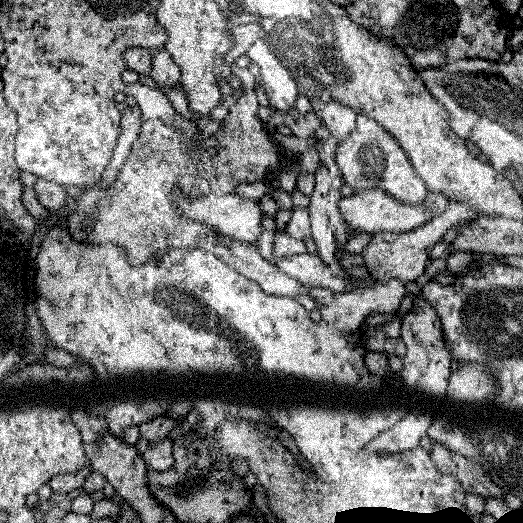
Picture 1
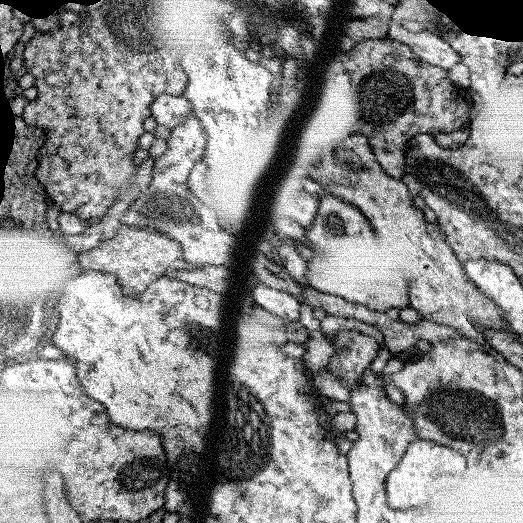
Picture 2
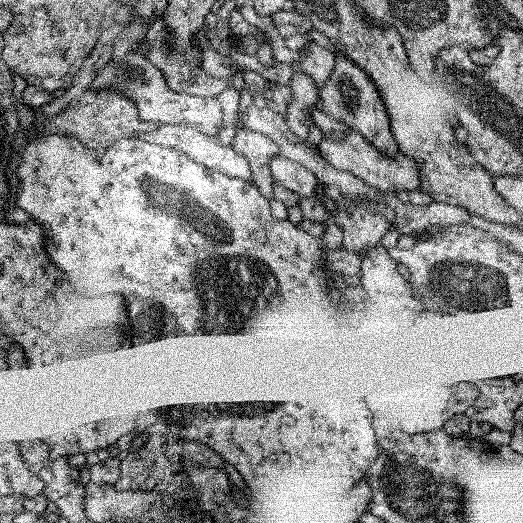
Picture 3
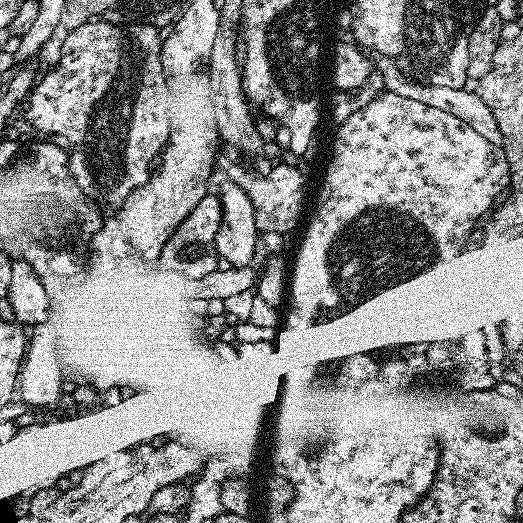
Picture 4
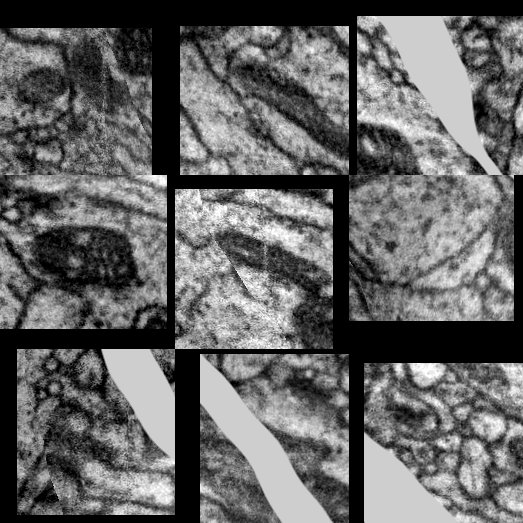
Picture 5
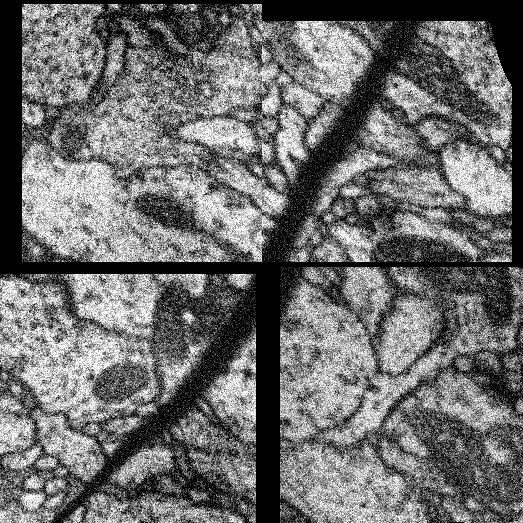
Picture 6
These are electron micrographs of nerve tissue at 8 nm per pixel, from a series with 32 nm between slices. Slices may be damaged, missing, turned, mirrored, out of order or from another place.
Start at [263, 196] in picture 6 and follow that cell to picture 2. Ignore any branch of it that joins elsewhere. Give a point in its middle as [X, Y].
[279, 303]

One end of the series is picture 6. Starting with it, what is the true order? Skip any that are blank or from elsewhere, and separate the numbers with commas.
6, 1, 4, 5, 3, 2

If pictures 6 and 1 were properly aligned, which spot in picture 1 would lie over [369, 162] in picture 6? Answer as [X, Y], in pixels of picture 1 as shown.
[459, 215]

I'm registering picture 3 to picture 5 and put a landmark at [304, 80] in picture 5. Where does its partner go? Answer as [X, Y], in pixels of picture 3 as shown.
[512, 88]

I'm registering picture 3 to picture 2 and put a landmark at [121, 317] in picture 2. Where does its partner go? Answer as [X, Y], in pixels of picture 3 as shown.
[83, 178]

